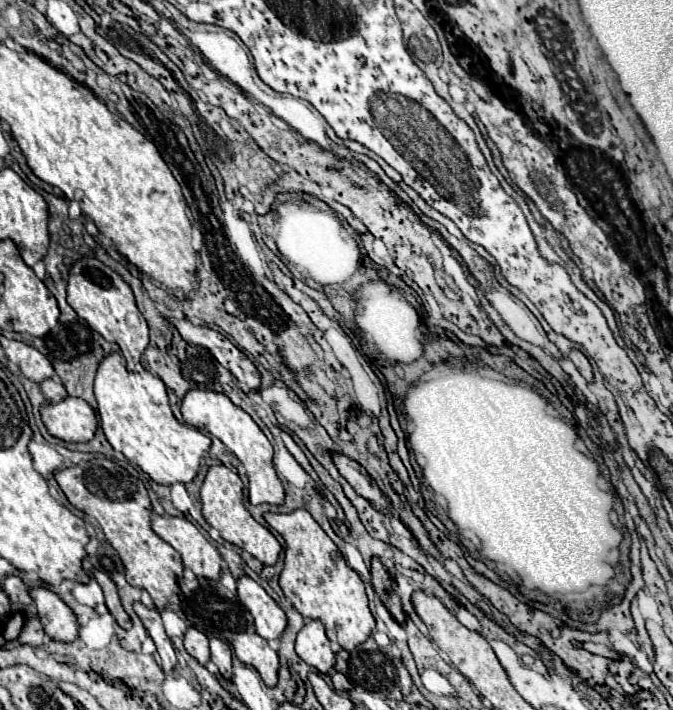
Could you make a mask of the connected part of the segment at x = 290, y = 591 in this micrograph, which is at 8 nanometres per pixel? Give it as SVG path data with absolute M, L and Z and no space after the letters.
M300 508L290 514L268 512L264 514L264 520L286 542L284 570L280 574L280 588L284 590L284 596L304 618L324 622L326 634L332 642L338 642L348 652L358 648L358 644L362 644L376 626L358 572L346 564L342 552L306 510Z

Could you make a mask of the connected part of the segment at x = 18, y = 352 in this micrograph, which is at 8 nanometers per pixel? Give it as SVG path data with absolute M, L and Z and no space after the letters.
M2 340L2 348L8 356L10 362L14 362L22 374L34 382L42 382L48 378L56 378L54 366L50 364L50 360L38 352L34 346L28 346L24 342L18 340Z

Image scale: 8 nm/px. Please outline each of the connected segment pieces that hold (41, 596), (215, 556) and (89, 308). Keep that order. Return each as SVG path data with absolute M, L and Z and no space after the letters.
M34 588L34 590L30 590L30 596L34 598L38 616L44 624L46 634L52 640L74 642L78 638L76 614L66 602L60 600L58 594L54 594L48 588Z
M154 516L152 530L182 556L184 568L192 570L194 576L202 576L208 580L220 578L220 552L202 536L202 532L190 520L174 516Z
M80 258L74 262L68 274L68 304L76 310L76 314L90 324L102 338L120 346L128 370L134 371L148 346L148 326L140 310L136 308L134 294L130 286L106 264L96 258Z

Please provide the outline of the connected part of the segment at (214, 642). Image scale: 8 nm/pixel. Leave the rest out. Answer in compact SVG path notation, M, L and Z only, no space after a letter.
M210 638L210 660L218 666L218 670L224 678L232 678L232 652L230 652L230 644L226 644L226 640Z

